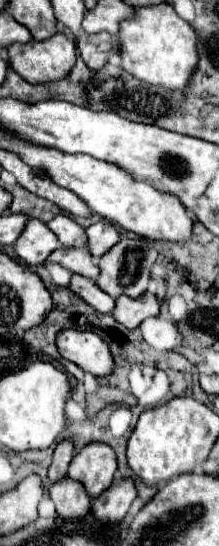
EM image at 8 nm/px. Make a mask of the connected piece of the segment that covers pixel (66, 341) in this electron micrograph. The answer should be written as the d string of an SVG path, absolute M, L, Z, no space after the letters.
M69 327L57 333L55 343L61 357L79 365L85 373L103 377L113 371L113 357L109 347L97 333Z

